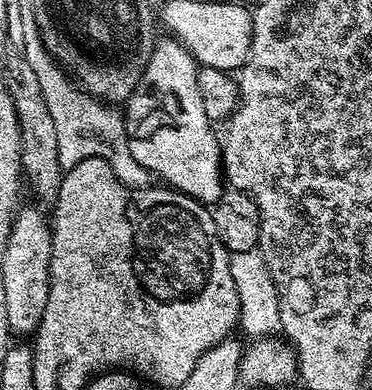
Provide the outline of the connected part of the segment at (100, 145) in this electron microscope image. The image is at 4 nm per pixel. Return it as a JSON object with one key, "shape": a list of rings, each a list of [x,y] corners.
{"shape":[[[30,25],[26,29],[26,52],[32,69],[36,69],[36,77],[40,81],[40,89],[44,89],[44,101],[48,101],[48,109],[52,112],[52,121],[56,124],[56,145],[60,148],[60,165],[69,169],[90,157],[100,157],[112,165],[112,173],[129,187],[149,187],[152,176],[136,157],[132,157],[132,149],[128,149],[126,136],[126,120],[117,106],[104,103],[101,99],[82,90],[77,82],[59,64],[42,43],[37,27]]]}

